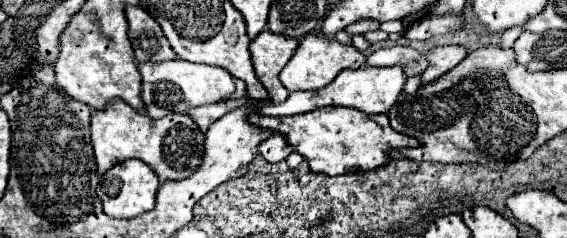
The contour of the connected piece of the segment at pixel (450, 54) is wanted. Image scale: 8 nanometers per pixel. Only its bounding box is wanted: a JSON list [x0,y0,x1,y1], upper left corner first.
[421,47,467,85]

